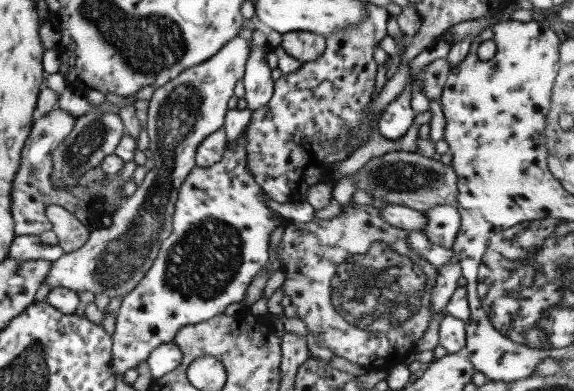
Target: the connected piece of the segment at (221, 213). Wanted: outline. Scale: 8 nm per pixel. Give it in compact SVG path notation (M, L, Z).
M242 130L240 131L240 134L236 135L236 143L234 143L234 147L225 147L222 157L220 157L218 162L207 167L201 167L195 164L194 167L190 169L188 175L184 177L184 180L178 189L176 202L174 203L172 229L170 229L170 234L160 243L156 259L152 262L152 265L148 268L144 277L138 282L138 285L131 292L128 292L123 298L121 298L118 312L115 313L116 324L114 333L111 335L112 372L114 375L122 375L126 370L135 368L136 364L142 362L142 360L146 360L150 351L158 345L173 342L174 334L182 326L208 321L210 318L223 313L226 306L232 304L232 302L238 302L241 304L248 283L250 283L252 277L254 277L254 275L256 275L256 273L268 262L268 238L270 238L270 234L272 234L272 230L274 230L276 226L285 224L286 221L284 219L280 220L274 216L272 209L264 203L264 191L262 191L260 185L254 181L252 173L246 169L246 151L244 150L244 144L244 130Z

